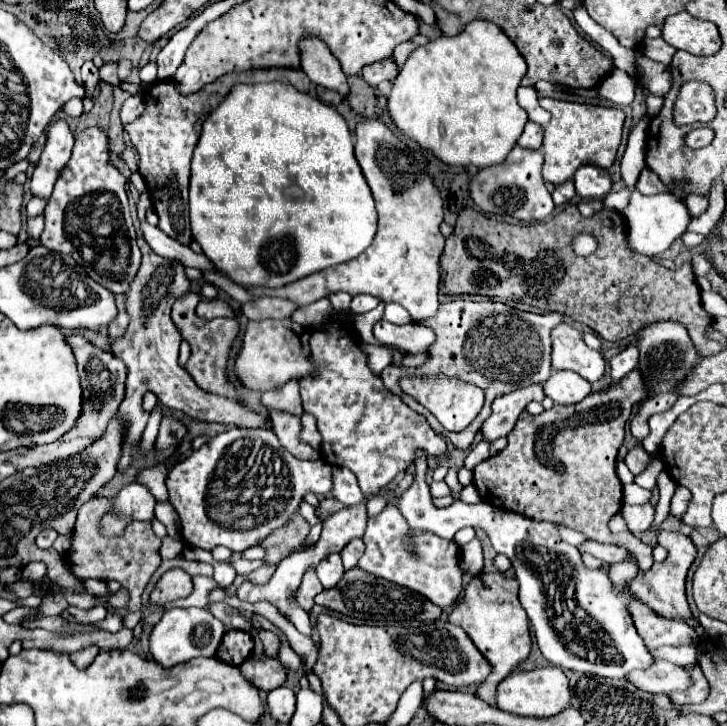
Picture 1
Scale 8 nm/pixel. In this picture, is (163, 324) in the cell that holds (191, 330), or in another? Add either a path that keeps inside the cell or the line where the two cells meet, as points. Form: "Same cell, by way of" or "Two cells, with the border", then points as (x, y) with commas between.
Two cells, with the border (184, 342), (181, 332), (177, 329), (171, 317), (171, 313), (177, 299), (192, 291)

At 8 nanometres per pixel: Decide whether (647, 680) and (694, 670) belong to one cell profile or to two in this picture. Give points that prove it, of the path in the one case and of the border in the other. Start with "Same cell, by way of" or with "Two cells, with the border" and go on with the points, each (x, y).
Two cells, with the border (669, 696), (675, 692), (685, 691), (693, 685), (693, 679), (691, 679), (691, 675), (689, 674), (689, 671), (685, 669), (685, 667)

